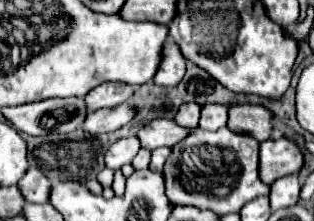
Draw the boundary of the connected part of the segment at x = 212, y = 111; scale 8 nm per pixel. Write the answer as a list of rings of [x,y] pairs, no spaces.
[[[204,104],[201,110],[199,127],[215,131],[221,126],[225,126],[227,124],[227,110],[229,110],[229,106],[225,106],[225,104]]]

